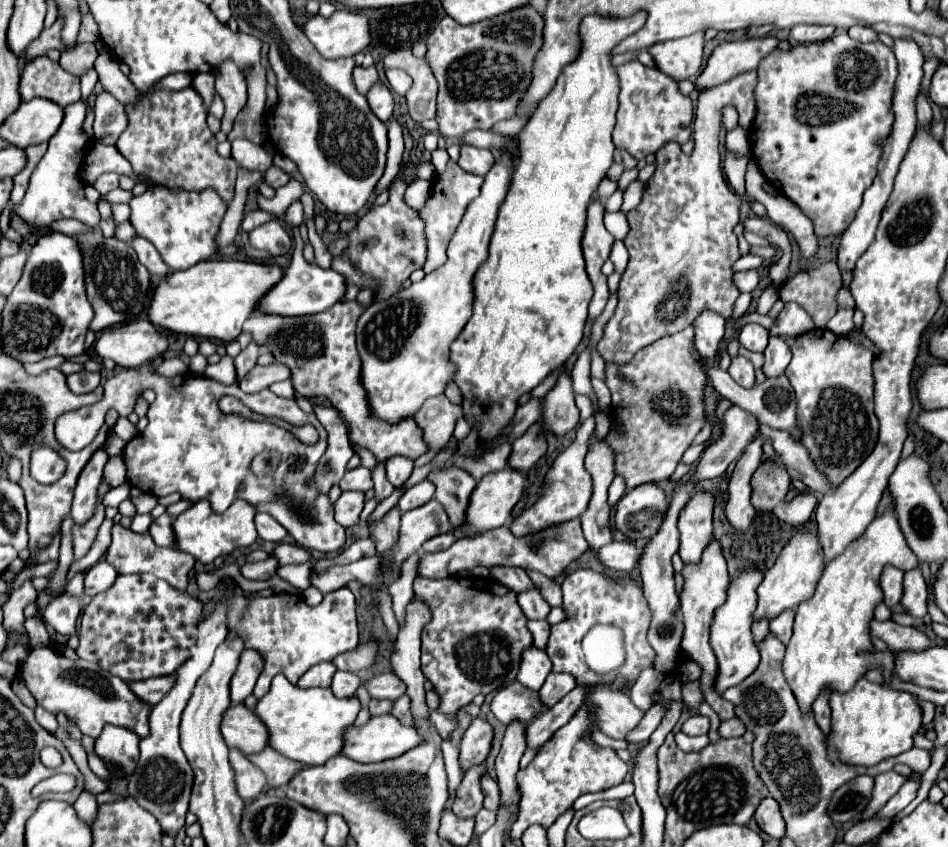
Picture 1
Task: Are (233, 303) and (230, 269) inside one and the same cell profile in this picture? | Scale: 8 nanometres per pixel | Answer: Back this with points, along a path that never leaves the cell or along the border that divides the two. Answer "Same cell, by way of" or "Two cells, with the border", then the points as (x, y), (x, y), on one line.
Same cell, by way of (234, 286)

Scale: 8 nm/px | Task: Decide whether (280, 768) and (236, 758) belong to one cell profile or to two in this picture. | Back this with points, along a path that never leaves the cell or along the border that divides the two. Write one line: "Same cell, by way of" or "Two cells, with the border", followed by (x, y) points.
Two cells, with the border (247, 757), (249, 759), (249, 762), (251, 764), (254, 764), (257, 768), (259, 768), (259, 770), (263, 772), (263, 774), (266, 776), (266, 790)

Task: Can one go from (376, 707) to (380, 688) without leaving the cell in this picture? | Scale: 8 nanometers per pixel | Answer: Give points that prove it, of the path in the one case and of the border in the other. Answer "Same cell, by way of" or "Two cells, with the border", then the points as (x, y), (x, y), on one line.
Two cells, with the border (372, 699), (385, 699), (393, 701)

